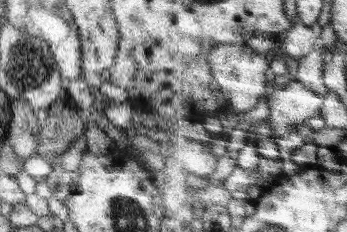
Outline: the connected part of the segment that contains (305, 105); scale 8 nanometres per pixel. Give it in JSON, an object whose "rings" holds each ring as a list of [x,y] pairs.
{"rings":[[[294,80],[288,85],[283,86],[280,81],[278,90],[275,90],[267,96],[268,107],[271,115],[269,116],[270,125],[273,131],[270,136],[280,138],[280,136],[290,136],[298,132],[300,124],[306,125],[312,118],[322,115],[325,106],[325,98],[310,88],[307,88],[303,82]]]}

